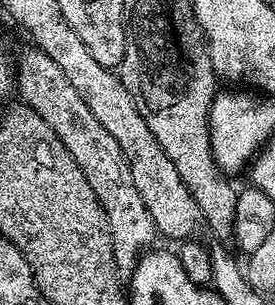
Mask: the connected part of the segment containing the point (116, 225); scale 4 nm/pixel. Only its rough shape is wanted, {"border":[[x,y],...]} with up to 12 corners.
{"border":[[16,58],[17,93],[106,213],[119,271],[155,245],[120,144],[56,60]]}

